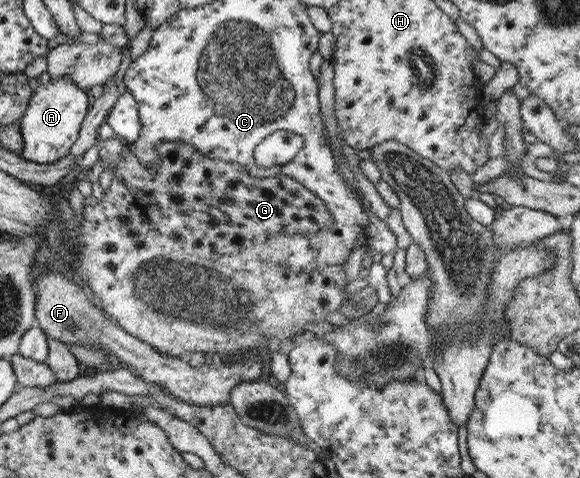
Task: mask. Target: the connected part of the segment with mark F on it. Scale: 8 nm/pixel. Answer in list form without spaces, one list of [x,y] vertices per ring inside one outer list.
[[[32,268],[33,288],[35,289],[34,316],[35,325],[47,336],[63,343],[76,344],[90,348],[108,350],[119,362],[130,369],[140,380],[154,382],[170,397],[194,407],[206,407],[210,404],[228,403],[230,389],[237,384],[258,380],[262,371],[260,358],[253,357],[235,364],[221,364],[215,360],[212,366],[190,367],[187,359],[166,356],[156,352],[145,342],[124,332],[104,312],[98,310],[82,292],[80,286],[64,277],[55,268]]]

